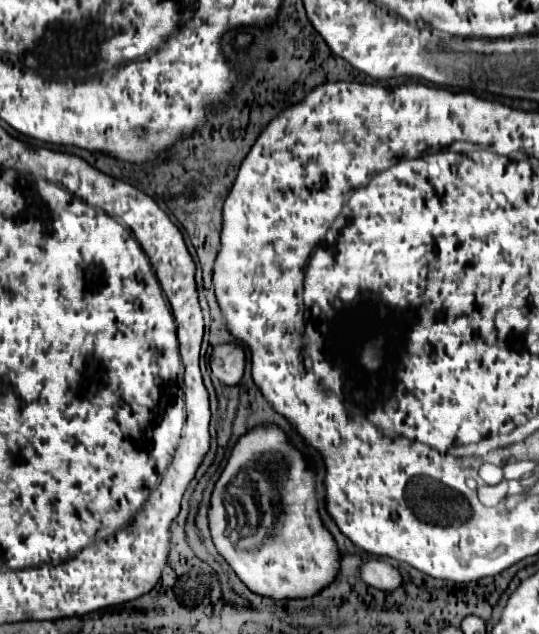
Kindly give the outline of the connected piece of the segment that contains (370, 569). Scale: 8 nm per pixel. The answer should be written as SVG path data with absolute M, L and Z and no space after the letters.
M372 560L362 566L362 580L378 590L396 590L402 584L400 572L382 560Z

